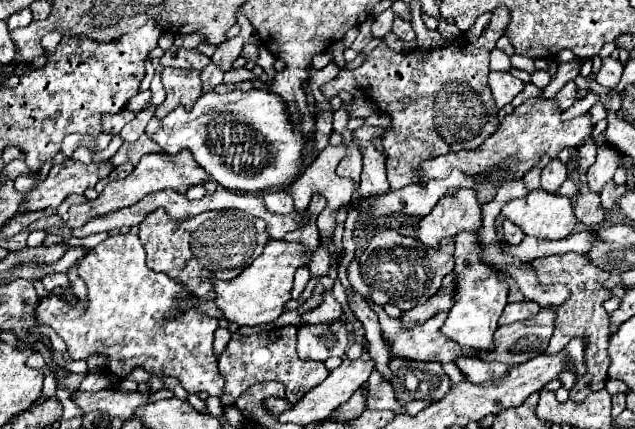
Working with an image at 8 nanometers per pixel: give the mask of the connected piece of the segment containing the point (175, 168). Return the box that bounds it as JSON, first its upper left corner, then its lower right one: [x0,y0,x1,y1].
[27,152,209,230]

